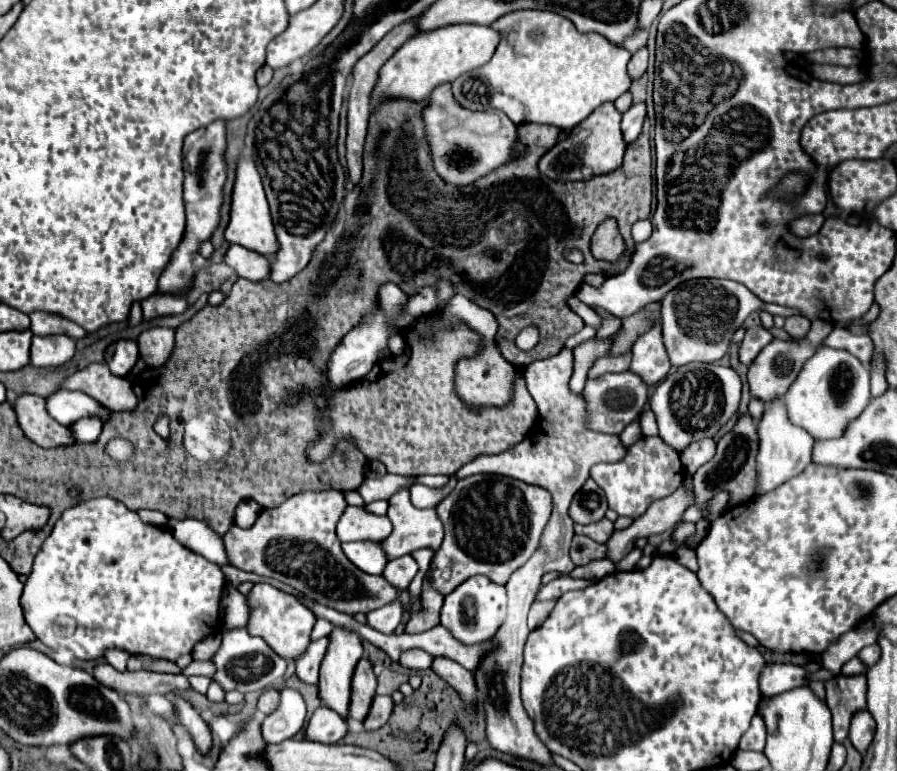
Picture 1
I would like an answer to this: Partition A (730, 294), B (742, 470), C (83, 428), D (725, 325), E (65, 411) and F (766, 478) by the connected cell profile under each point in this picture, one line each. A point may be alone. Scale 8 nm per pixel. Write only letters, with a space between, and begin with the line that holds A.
A D
B
C
E
F

